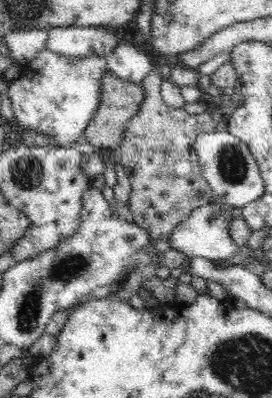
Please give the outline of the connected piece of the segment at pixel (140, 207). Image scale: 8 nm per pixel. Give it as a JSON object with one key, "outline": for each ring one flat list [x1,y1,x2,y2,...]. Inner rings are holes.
{"outline":[[155,66,140,83,144,88,144,99,140,109,127,121,123,140,115,155,128,174,131,185,128,207,134,216,134,224,142,227,151,239,165,240,198,206,212,202,212,188,201,172,194,142,198,135,216,131,217,121,205,111,190,114,184,108,166,105,161,96,162,76],[178,161,190,163,188,175,178,175]]}

